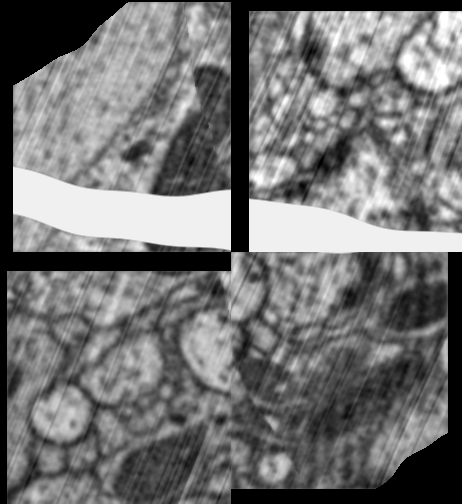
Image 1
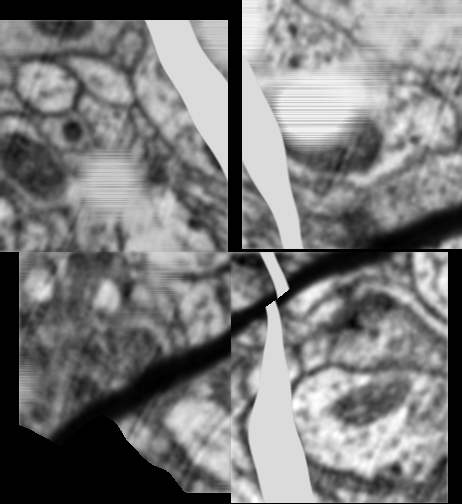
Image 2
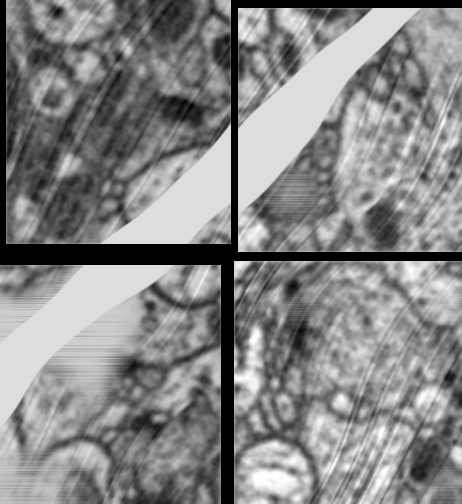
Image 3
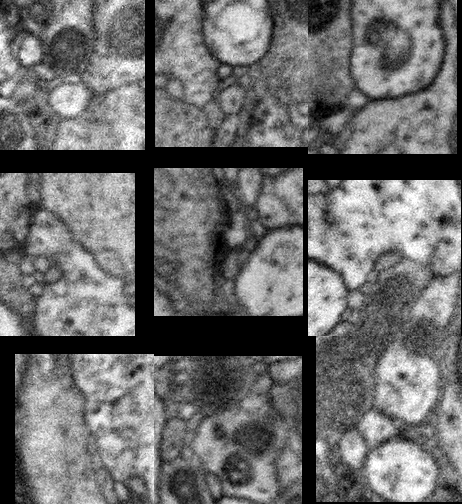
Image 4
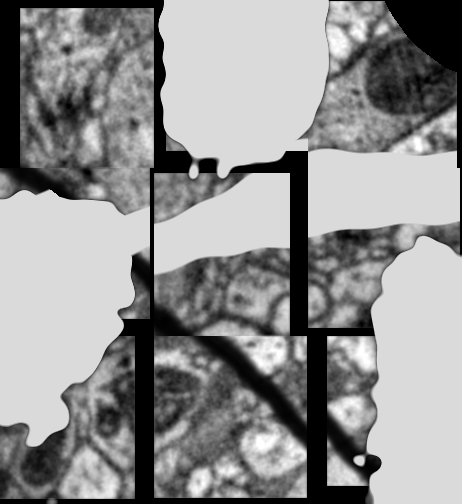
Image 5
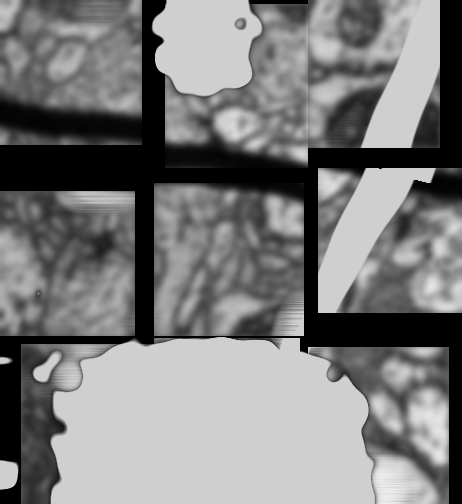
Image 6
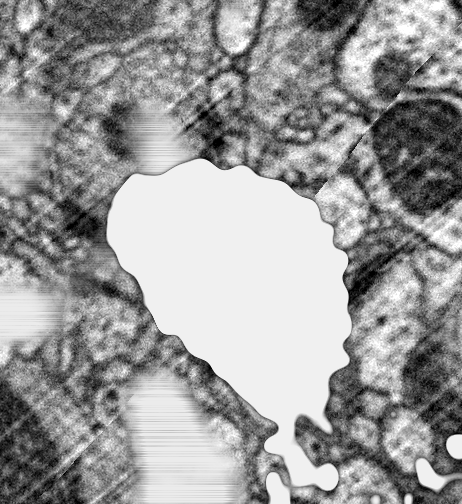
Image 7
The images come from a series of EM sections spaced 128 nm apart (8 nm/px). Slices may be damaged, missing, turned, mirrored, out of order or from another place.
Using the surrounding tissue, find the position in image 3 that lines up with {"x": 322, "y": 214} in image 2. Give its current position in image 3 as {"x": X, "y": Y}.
{"x": 315, "y": 273}

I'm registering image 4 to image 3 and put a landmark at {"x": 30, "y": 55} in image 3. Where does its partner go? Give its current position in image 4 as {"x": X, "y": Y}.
{"x": 435, "y": 416}

